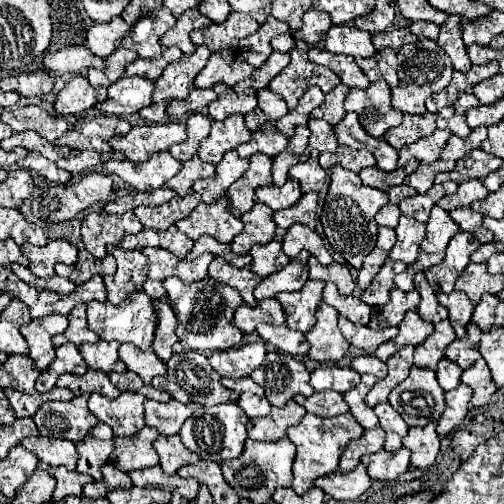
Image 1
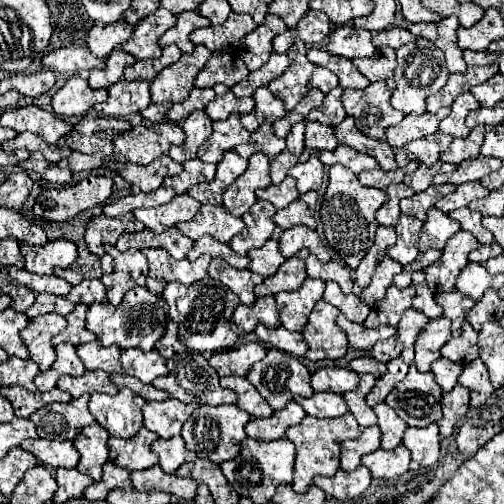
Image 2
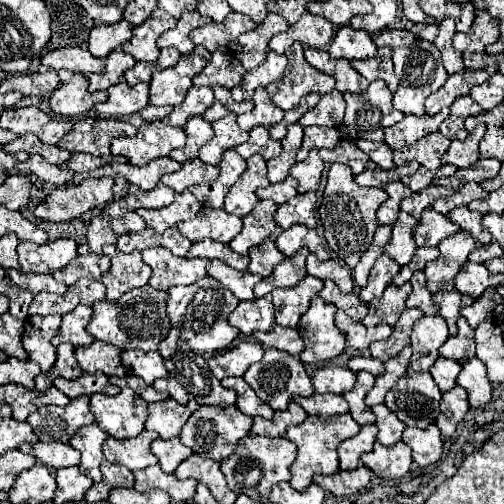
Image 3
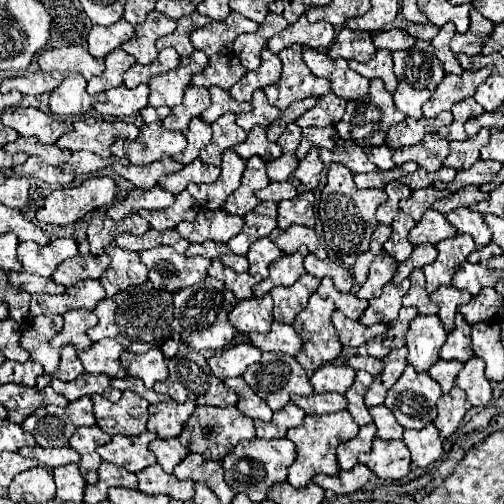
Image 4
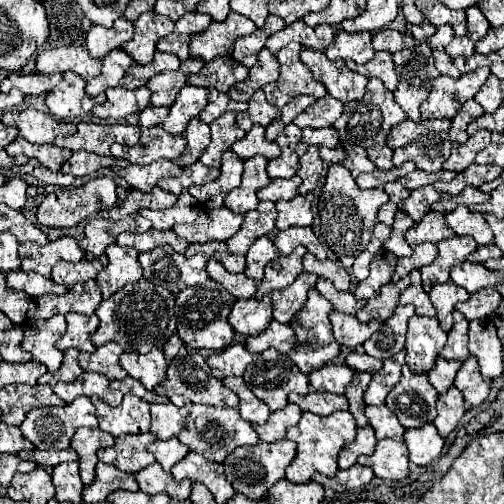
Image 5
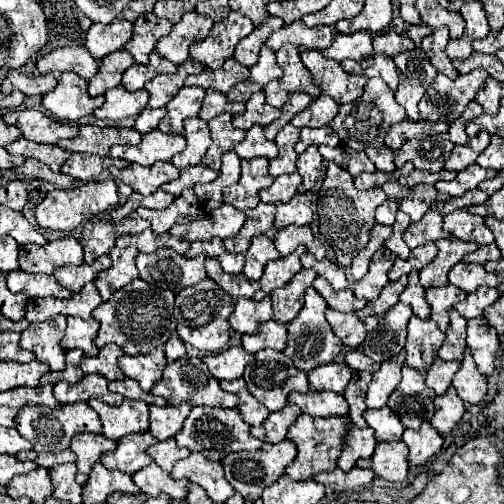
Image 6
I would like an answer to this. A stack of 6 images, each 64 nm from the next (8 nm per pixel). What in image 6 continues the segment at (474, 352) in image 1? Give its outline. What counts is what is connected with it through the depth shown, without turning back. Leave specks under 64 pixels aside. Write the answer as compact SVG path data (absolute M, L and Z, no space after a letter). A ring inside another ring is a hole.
M454 308L450 310L450 328L446 332L446 340L438 352L442 360L462 360L466 350L466 318L462 318Z

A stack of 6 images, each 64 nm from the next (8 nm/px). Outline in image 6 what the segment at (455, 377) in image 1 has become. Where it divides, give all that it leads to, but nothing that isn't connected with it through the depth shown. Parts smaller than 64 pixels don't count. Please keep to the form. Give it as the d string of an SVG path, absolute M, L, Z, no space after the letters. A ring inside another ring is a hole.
M434 360L434 364L430 366L428 374L426 374L426 384L436 392L436 394L444 394L448 390L448 386L452 384L452 376L458 372L460 362L444 362L444 360Z

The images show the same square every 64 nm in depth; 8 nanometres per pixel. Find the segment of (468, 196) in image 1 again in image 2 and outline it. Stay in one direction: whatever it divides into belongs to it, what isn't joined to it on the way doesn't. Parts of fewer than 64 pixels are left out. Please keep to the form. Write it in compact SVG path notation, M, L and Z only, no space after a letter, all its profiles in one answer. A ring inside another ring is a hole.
M468 182L468 184L456 186L456 190L454 190L452 194L440 198L434 206L448 214L448 212L452 212L452 210L456 210L456 208L464 208L464 206L468 206L472 200L484 198L484 196L488 196L488 194L490 194L490 192L488 192L480 182Z

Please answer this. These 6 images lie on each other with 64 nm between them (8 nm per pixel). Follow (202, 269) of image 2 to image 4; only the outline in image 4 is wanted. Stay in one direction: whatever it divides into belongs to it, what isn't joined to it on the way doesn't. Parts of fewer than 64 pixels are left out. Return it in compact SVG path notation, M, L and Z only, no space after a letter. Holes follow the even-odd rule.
M156 246L140 252L140 260L148 266L148 280L154 288L174 292L178 288L194 286L206 278L210 260L202 256L186 258L170 246Z

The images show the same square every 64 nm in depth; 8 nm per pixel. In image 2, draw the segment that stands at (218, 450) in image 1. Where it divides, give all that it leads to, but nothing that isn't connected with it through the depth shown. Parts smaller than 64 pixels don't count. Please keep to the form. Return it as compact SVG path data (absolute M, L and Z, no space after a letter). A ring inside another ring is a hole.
M226 404L226 406L198 406L192 416L186 420L182 428L182 438L186 442L186 448L196 452L198 458L206 458L210 462L222 464L224 460L232 460L238 452L240 446L246 438L244 426L248 424L250 416L240 410L236 404Z

